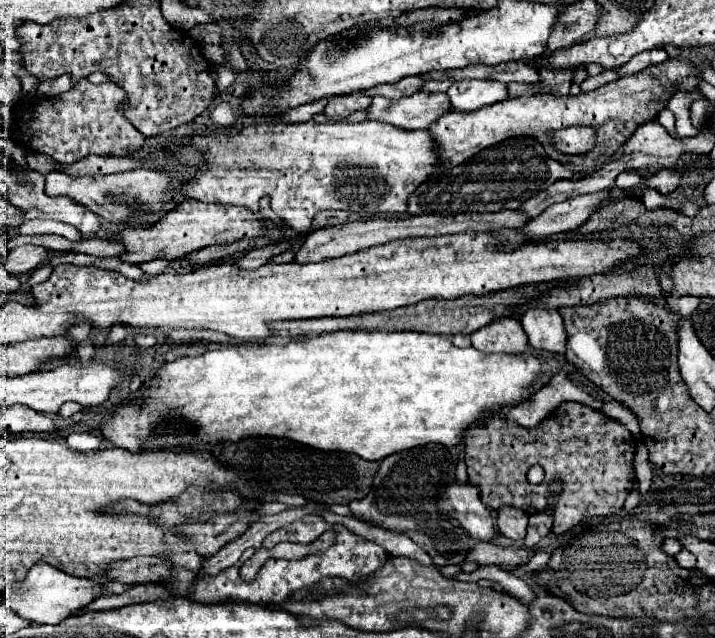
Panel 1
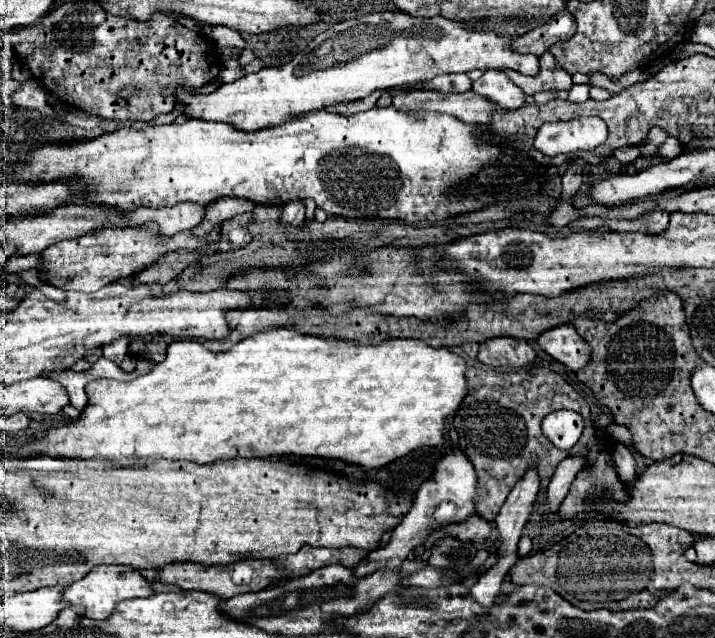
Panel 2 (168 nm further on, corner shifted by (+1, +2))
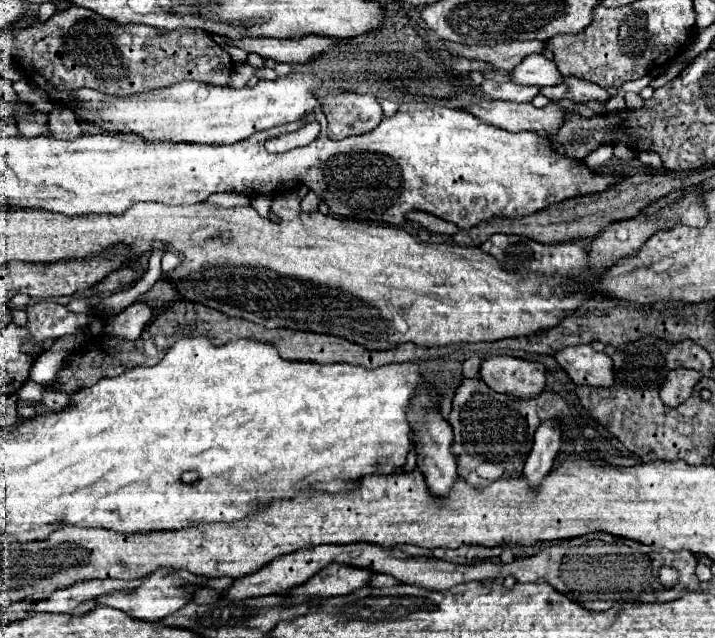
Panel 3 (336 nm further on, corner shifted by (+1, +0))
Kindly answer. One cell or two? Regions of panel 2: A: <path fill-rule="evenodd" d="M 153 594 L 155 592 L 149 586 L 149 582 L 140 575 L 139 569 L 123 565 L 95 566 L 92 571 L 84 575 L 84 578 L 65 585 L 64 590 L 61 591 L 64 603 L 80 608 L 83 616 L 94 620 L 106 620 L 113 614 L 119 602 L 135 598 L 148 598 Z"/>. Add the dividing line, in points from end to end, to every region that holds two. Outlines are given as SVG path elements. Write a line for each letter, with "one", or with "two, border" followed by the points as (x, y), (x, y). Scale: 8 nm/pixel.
A: one

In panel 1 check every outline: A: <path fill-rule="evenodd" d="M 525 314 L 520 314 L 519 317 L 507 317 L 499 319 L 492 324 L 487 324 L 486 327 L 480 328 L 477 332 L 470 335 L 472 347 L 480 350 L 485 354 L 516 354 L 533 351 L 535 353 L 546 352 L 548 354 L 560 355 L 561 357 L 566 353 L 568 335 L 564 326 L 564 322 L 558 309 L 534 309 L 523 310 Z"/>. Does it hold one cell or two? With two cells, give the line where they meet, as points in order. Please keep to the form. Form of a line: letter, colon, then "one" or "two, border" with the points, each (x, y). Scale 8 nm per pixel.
A: two, border (519, 317), (525, 334), (531, 350)

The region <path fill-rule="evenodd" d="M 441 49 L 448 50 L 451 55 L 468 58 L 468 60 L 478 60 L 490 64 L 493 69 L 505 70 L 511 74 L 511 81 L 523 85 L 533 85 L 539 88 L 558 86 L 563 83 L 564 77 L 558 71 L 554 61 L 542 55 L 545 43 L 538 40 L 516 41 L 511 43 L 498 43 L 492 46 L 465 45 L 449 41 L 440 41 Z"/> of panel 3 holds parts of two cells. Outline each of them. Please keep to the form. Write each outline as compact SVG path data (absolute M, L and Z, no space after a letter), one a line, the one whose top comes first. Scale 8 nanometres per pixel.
M538 40L498 43L492 46L465 45L449 41L440 41L441 49L448 50L451 55L478 60L490 64L493 69L511 72L527 56L541 55L545 43Z
M542 54L527 56L509 73L511 81L539 88L558 86L563 83L564 79L556 63Z

